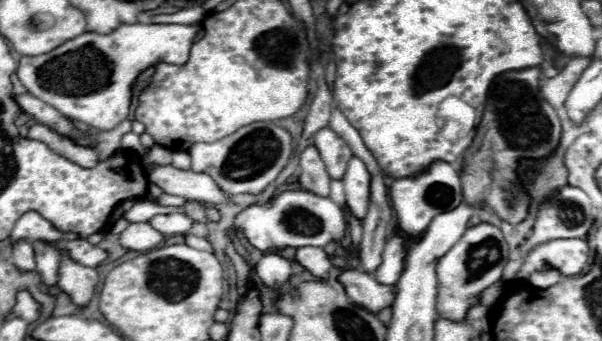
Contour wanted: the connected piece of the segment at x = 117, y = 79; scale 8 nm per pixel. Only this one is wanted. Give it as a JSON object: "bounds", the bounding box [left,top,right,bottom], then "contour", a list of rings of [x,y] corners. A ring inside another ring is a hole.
{"bounds":[18,23,200,131],"contour":[[[134,23],[120,25],[120,29],[108,35],[82,33],[80,37],[60,45],[60,49],[52,49],[52,53],[44,53],[40,57],[22,57],[18,65],[18,77],[34,97],[52,105],[64,117],[82,121],[100,131],[108,131],[128,117],[132,87],[138,75],[160,61],[184,65],[200,29],[200,23]]]}

